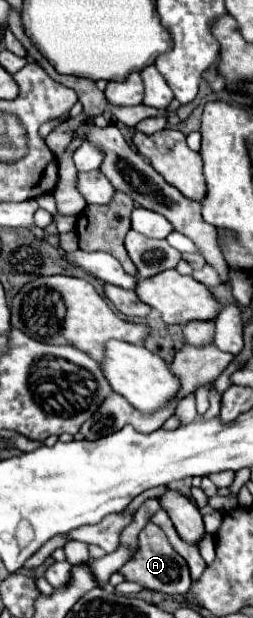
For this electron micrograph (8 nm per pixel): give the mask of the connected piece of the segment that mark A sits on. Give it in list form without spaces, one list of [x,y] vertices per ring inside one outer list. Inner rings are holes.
[[[151,522],[139,534],[139,552],[119,572],[129,582],[139,582],[149,590],[163,594],[187,594],[191,586],[191,574],[187,562],[181,556],[177,556],[177,552],[171,548],[169,540],[161,532],[161,528],[153,526]]]

